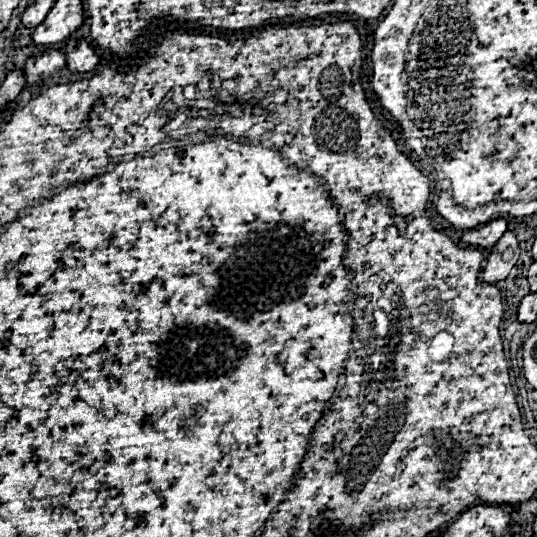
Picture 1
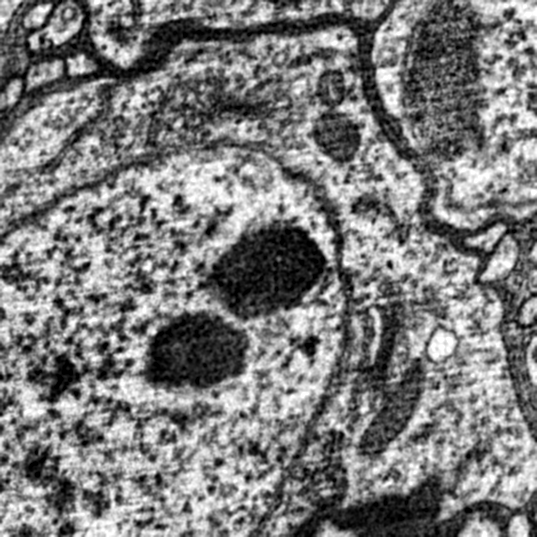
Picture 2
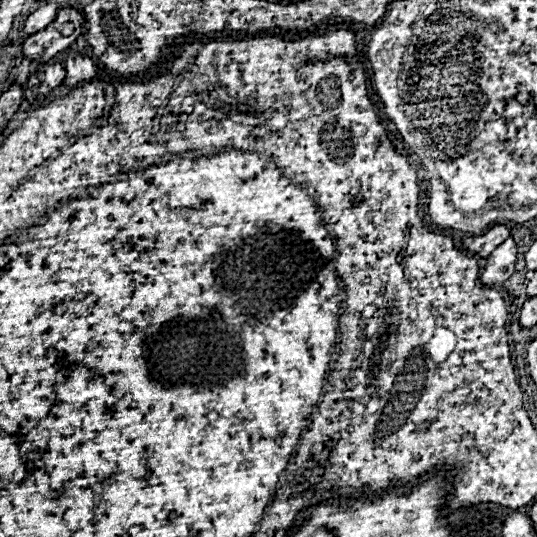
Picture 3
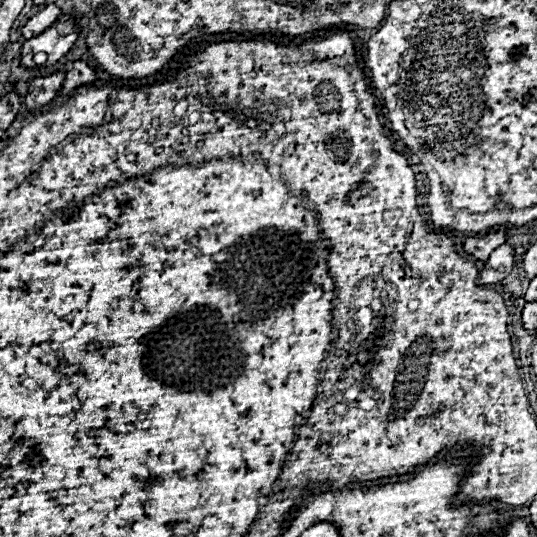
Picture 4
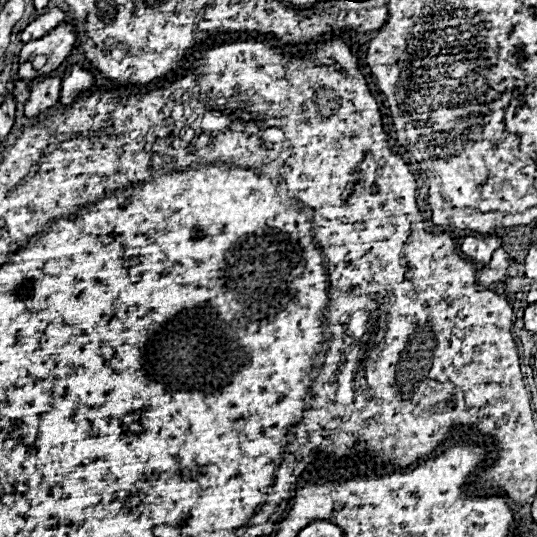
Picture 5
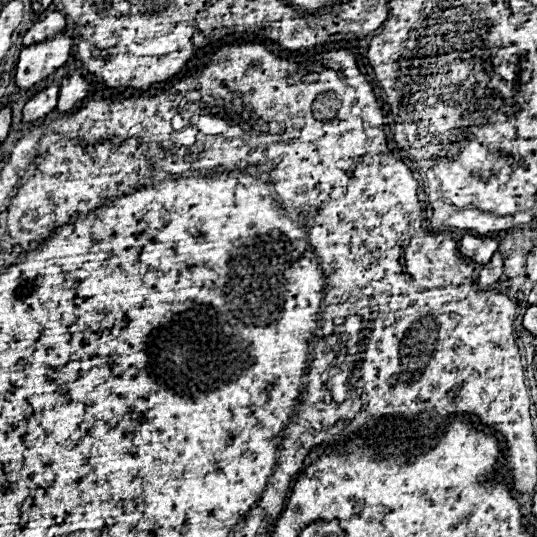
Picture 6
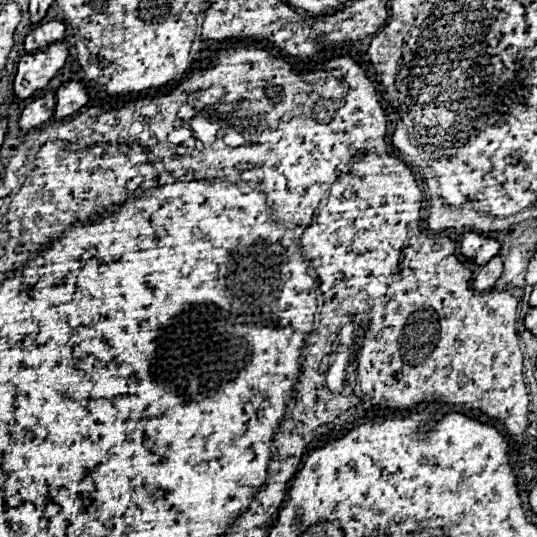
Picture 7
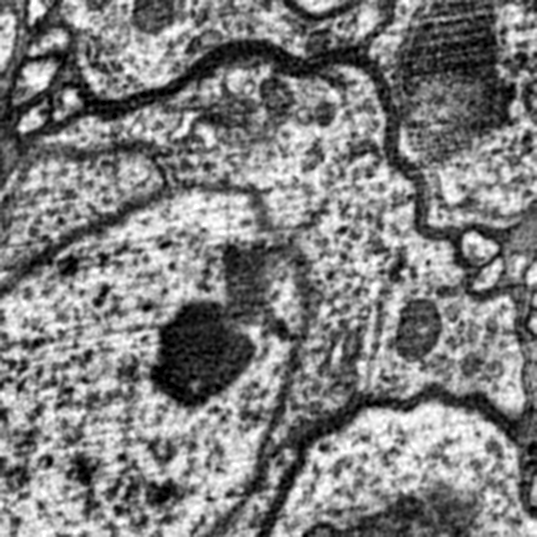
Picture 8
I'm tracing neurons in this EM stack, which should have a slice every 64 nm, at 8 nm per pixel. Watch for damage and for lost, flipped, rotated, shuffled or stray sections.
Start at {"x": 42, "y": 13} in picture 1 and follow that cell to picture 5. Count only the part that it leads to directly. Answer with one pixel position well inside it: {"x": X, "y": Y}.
{"x": 42, "y": 26}

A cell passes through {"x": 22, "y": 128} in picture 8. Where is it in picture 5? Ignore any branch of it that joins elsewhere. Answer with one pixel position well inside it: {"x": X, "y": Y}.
{"x": 44, "y": 95}

